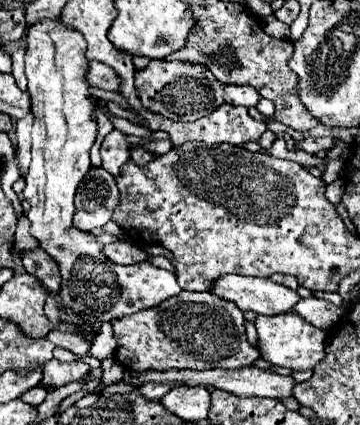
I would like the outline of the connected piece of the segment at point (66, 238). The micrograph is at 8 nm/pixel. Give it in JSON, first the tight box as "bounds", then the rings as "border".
{"bounds":[22,19,182,329],"border":[[[52,19],[42,21],[42,25],[32,25],[26,41],[26,75],[34,113],[32,163],[26,175],[26,189],[22,191],[30,203],[26,217],[30,219],[32,237],[38,239],[40,249],[44,249],[60,269],[62,285],[58,297],[60,307],[68,315],[68,323],[78,329],[96,329],[106,321],[156,307],[182,289],[174,273],[154,267],[152,263],[110,263],[96,237],[72,225],[74,193],[90,171],[90,149],[98,135],[98,125],[92,119],[94,99],[90,97],[88,81],[84,81],[84,69],[88,65],[84,57],[84,37],[72,33],[72,29],[64,29],[60,19]]]}

